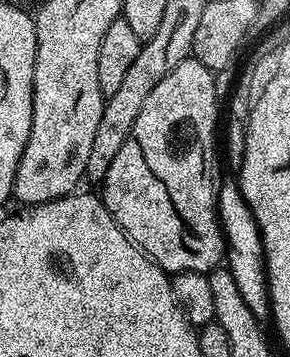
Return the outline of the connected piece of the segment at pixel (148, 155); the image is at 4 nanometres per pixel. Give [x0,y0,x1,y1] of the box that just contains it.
[99,57,226,275]

